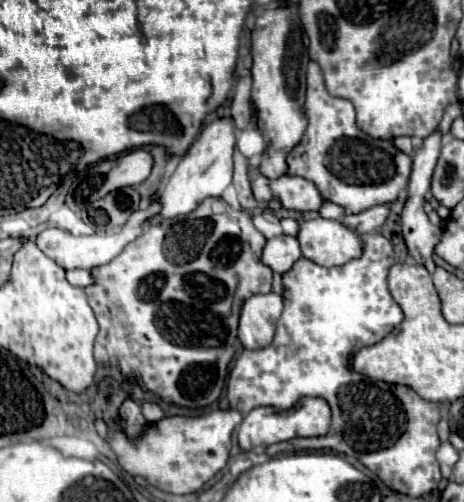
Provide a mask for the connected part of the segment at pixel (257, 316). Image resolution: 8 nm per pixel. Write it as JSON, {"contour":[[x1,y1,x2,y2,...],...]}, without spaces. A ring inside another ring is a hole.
{"contour":[[277,293,253,295,243,303,239,339,245,349,263,349,273,341,277,319,283,311,283,297]]}

